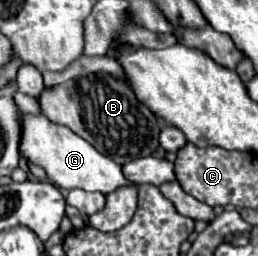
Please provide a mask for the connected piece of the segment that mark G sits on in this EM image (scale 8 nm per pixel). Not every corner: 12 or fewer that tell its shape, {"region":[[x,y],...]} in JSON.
{"region":[[23,115],[21,155],[61,189],[113,193],[123,167],[45,115]]}

